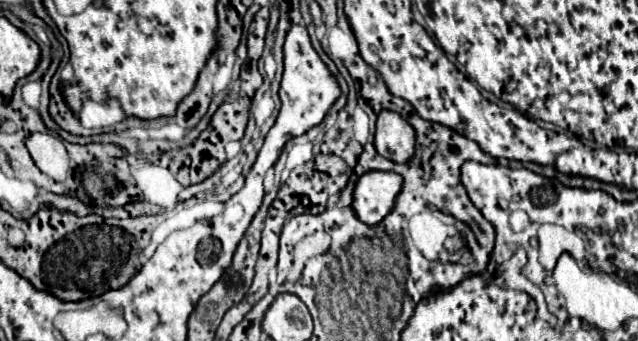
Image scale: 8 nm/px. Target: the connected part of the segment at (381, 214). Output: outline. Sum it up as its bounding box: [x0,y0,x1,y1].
[354,171,404,225]

